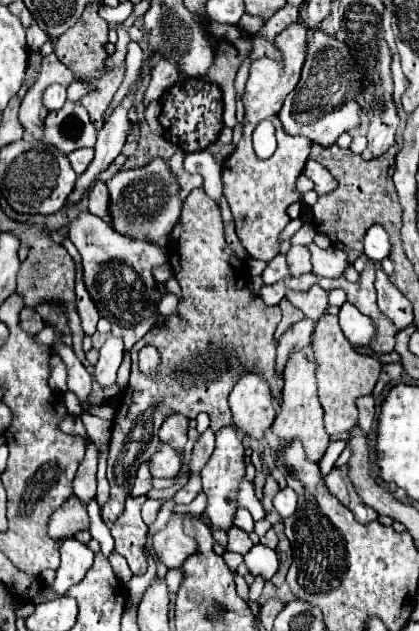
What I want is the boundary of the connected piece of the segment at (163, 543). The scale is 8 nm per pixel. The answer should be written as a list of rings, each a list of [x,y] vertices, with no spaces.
[[[174,513],[172,519],[168,521],[168,525],[154,533],[154,551],[156,555],[160,555],[162,563],[168,569],[180,567],[186,557],[190,557],[192,553],[196,553],[196,539],[184,533],[184,515]]]

